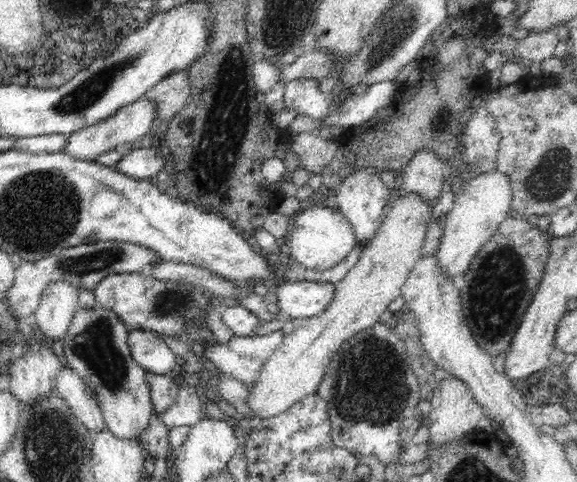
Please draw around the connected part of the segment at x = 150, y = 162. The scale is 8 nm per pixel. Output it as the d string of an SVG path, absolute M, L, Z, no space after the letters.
M135 145L132 152L123 155L121 160L115 165L115 169L121 174L126 174L137 180L148 179L153 181L156 174L163 170L163 166L167 166L167 164L159 156L157 150L139 148Z

